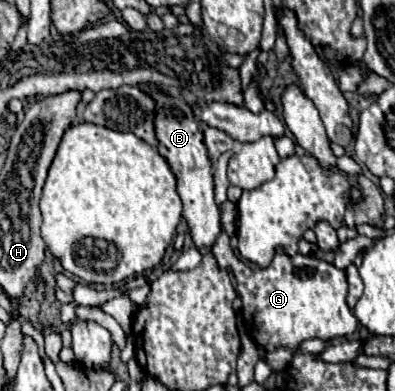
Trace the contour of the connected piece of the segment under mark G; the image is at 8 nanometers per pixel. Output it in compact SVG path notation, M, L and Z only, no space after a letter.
M222 227L218 241L210 249L220 267L234 273L238 281L238 295L242 299L242 319L248 335L264 349L274 351L278 347L296 349L306 339L348 337L356 331L358 319L346 305L348 281L346 271L326 263L314 255L276 255L266 269L250 267L238 261L230 247L230 237Z

